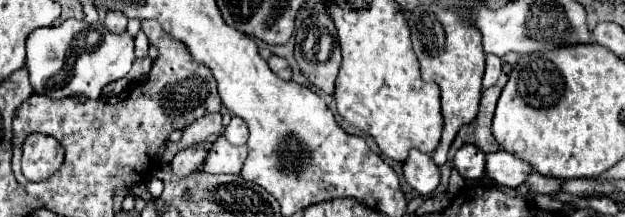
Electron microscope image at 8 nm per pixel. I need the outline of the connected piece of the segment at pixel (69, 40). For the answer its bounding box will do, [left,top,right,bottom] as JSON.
[26,19,134,99]

